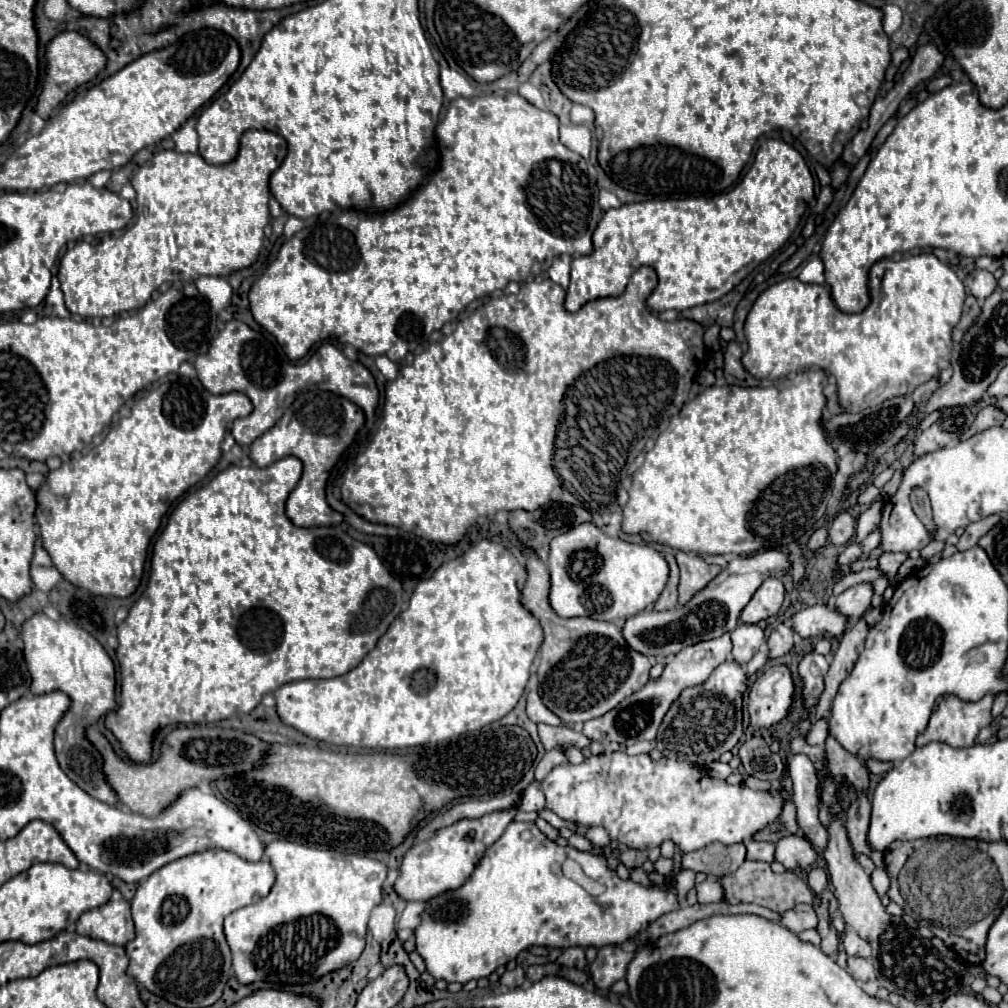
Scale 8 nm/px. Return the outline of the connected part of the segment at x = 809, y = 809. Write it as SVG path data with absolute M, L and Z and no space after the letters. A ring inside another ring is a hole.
M794 754L788 762L788 774L794 782L792 800L798 808L798 826L814 846L826 850L828 832L818 820L818 778L812 760L806 754Z

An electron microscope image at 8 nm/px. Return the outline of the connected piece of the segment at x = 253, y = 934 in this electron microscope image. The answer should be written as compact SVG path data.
M288 840L270 842L266 856L276 872L270 894L224 920L238 980L288 988L312 984L354 962L364 950L370 912L382 900L386 866L366 856L318 850Z

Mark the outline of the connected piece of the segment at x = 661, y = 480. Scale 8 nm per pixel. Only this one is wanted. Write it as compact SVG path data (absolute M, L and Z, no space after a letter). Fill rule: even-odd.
M806 370L798 372L792 378L782 380L778 386L770 388L742 388L742 386L710 386L702 390L694 400L686 402L682 410L670 418L668 428L656 438L656 444L652 450L646 452L644 464L632 474L632 486L628 490L628 502L622 512L622 530L626 534L640 534L648 542L660 542L664 546L670 546L680 552L696 552L696 554L738 554L738 556L750 556L760 550L772 550L786 546L790 542L796 542L806 532L810 532L816 522L826 512L826 492L830 486L830 480L836 474L836 452L826 442L826 436L822 434L818 422L822 418L822 408L826 406L826 398L822 394L824 386L828 384L826 374L818 370Z

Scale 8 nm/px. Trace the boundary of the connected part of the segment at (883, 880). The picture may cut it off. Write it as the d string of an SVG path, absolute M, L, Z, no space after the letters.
M874 868L874 870L870 872L870 878L872 878L872 886L874 886L874 890L878 892L878 896L884 898L886 892L888 892L888 888L890 888L890 878L888 878L886 870L884 870L884 868Z

